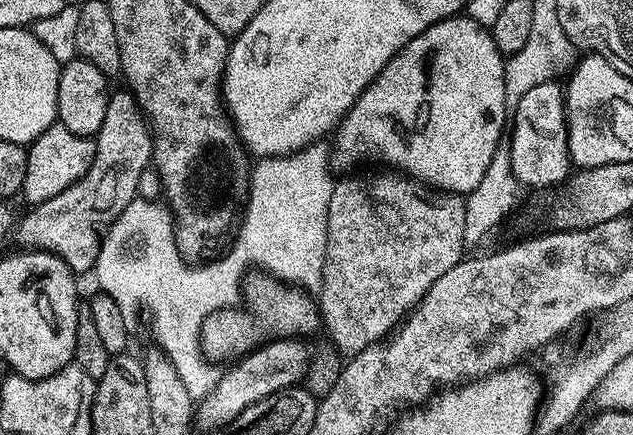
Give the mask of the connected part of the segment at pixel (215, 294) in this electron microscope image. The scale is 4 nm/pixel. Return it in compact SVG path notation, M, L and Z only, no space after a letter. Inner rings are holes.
M324 142L307 144L305 148L292 152L289 156L265 156L255 161L250 172L248 194L242 205L242 215L235 229L236 241L225 256L220 256L209 264L184 259L176 245L171 211L156 200L132 200L130 206L126 206L126 210L118 214L116 221L104 233L94 269L97 284L95 287L114 298L114 302L118 302L122 318L126 318L130 326L136 324L140 311L148 312L148 320L152 323L152 336L156 339L155 347L170 358L174 370L178 370L178 378L192 395L193 401L198 402L206 394L210 394L222 373L200 348L202 322L206 322L210 314L220 309L229 309L241 303L242 285L246 280L244 271L247 268L256 268L252 270L259 270L309 294L319 293L326 258L330 194L334 183L332 153L329 145L326 145Z

